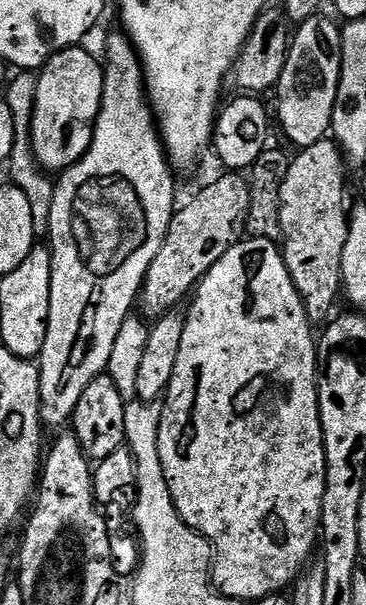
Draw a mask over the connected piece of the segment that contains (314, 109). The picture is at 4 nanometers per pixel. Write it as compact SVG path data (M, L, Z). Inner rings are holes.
M325 16L308 18L305 22L295 27L292 47L288 49L286 68L282 68L280 83L274 87L276 102L280 105L280 126L284 134L293 142L296 148L316 148L320 141L332 129L332 117L334 116L334 100L338 100L338 80L342 68L342 56L340 55L340 31L339 25L335 26Z

